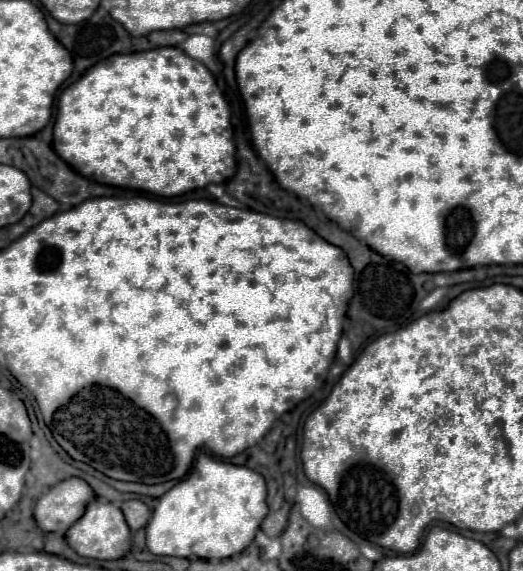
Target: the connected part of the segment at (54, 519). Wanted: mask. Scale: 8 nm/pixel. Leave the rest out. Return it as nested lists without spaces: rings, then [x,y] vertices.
[[[69,477],[53,485],[35,505],[35,521],[43,531],[67,531],[77,523],[87,503],[95,497],[95,491],[87,481]]]

